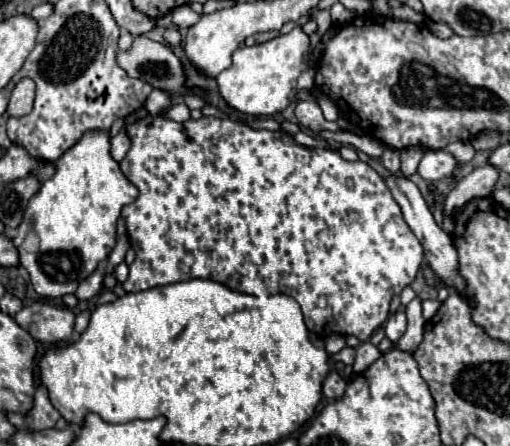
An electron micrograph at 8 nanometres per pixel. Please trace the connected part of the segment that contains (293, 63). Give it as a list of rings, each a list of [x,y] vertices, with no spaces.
[[[294,26],[288,34],[280,34],[274,40],[238,48],[232,54],[232,66],[218,74],[220,94],[232,108],[248,116],[272,116],[276,112],[282,112],[292,100],[296,100],[296,94],[300,90],[314,88],[314,72],[308,68],[308,56],[310,56],[310,36],[302,32],[302,26]]]

